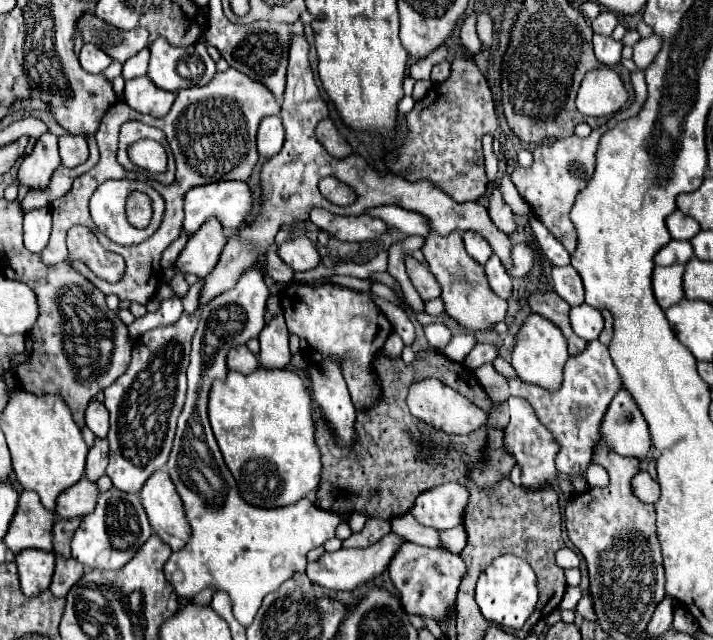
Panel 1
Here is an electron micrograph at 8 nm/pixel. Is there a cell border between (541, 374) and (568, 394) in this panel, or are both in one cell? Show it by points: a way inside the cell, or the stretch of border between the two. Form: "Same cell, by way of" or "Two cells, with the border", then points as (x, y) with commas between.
Two cells, with the border (518, 378), (528, 382), (528, 384), (541, 386), (547, 391), (557, 392), (562, 387), (563, 369), (569, 357)

